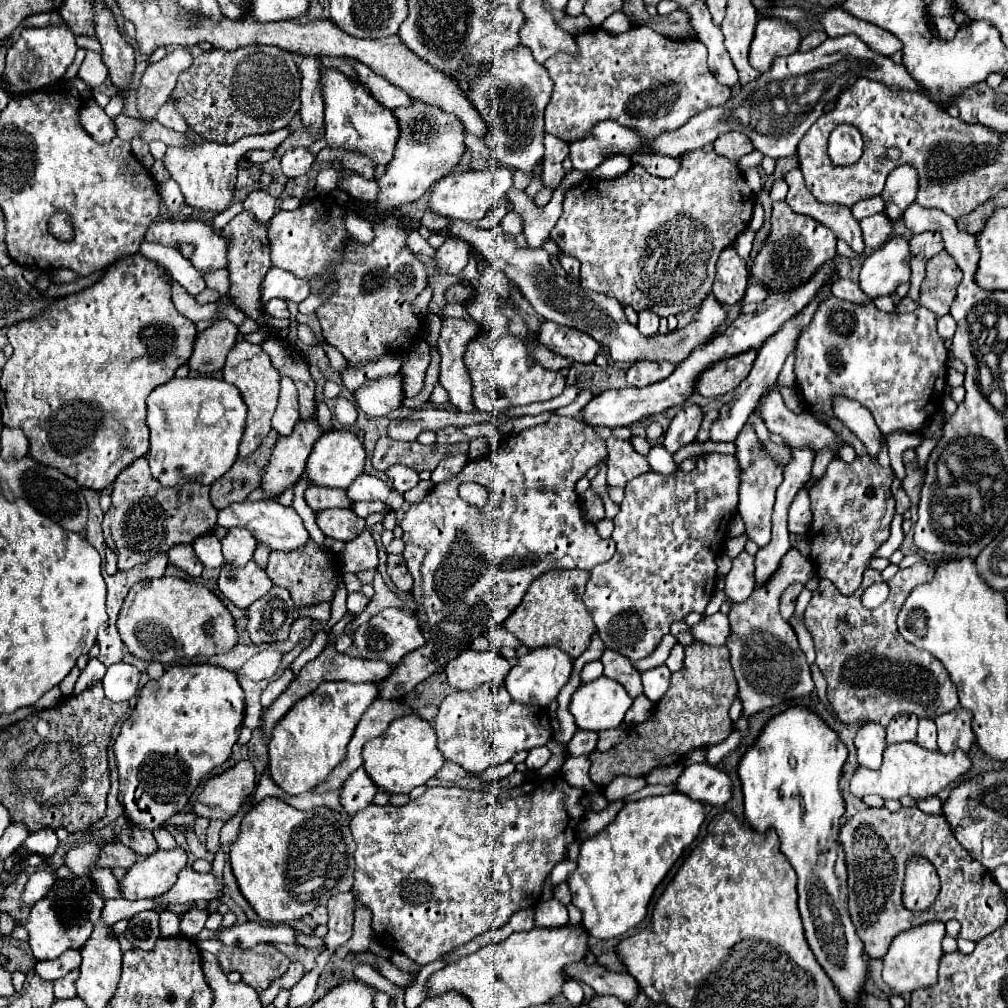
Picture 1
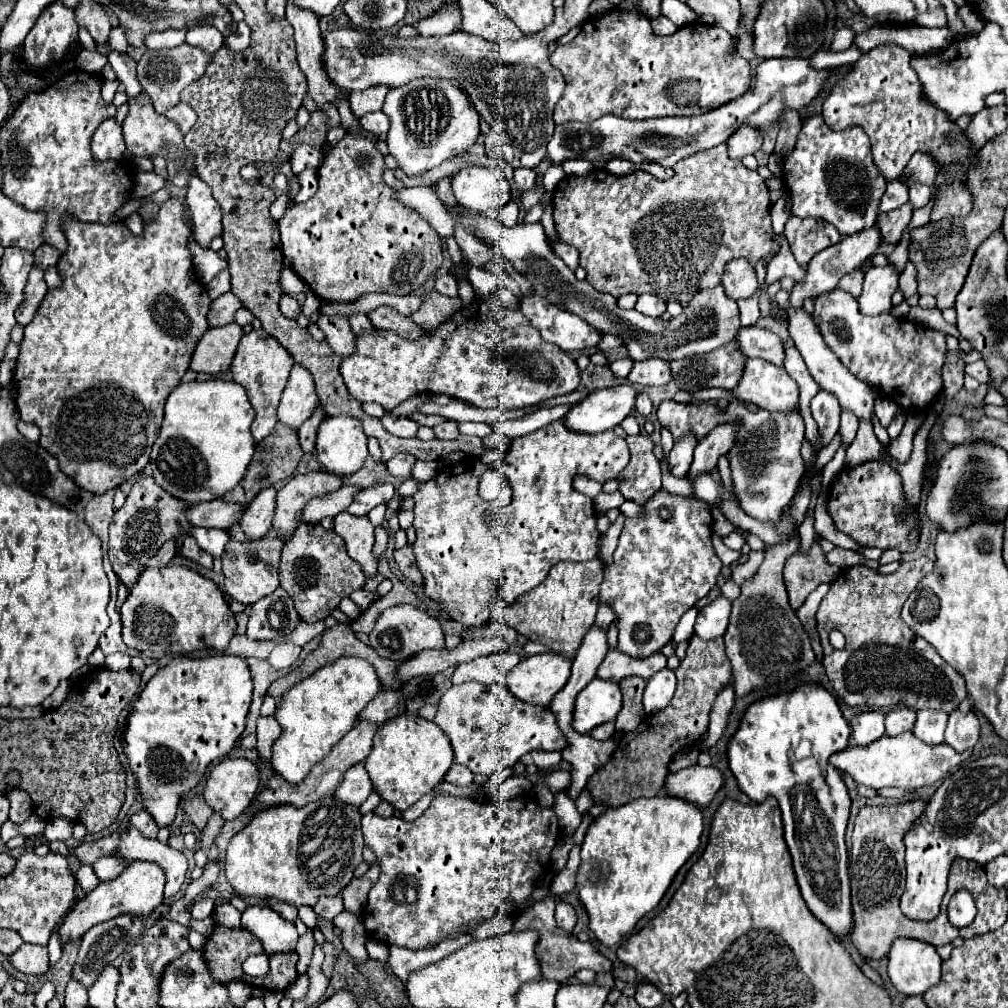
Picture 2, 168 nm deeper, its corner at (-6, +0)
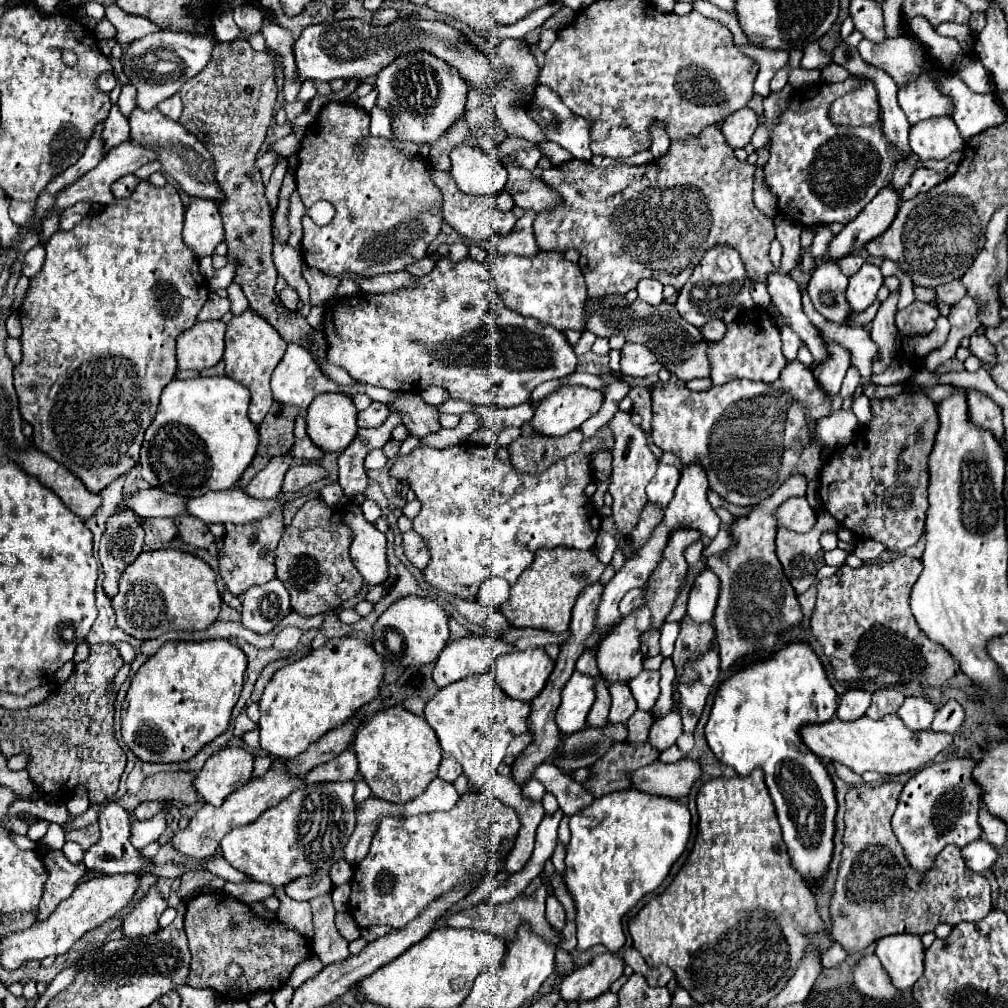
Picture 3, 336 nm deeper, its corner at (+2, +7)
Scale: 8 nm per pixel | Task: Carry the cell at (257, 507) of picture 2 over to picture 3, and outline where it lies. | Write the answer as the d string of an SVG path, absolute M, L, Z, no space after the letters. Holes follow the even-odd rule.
M277 456L273 458L261 472L257 472L253 476L253 480L247 484L245 492L257 500L267 500L267 498L275 498L281 492L281 484L283 484L283 476L289 470L291 464L291 456Z

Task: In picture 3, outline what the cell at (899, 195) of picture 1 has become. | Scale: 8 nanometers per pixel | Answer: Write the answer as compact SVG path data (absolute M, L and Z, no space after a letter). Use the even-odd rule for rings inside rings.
M951 116L923 120L911 126L909 142L913 154L919 156L921 162L927 160L945 160L953 152L963 148L963 138L957 132L957 124L953 124Z

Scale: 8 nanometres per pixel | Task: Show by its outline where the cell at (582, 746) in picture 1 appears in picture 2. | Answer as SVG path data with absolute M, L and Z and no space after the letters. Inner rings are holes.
M609 721L609 723L601 723L601 727L595 727L589 735L597 741L603 741L603 739L609 739L613 735L613 731L615 731L615 723Z

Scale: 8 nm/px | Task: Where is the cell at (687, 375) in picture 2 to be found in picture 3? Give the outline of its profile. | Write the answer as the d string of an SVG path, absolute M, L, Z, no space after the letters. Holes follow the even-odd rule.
M607 296L603 300L585 302L585 310L589 314L587 330L591 330L597 336L613 336L623 334L627 342L639 342L645 344L659 362L675 374L679 380L689 382L693 378L709 378L709 356L707 356L707 340L701 336L701 330L687 324L671 302L661 302L657 306L645 304L641 300L635 300L633 304L627 304L623 296Z

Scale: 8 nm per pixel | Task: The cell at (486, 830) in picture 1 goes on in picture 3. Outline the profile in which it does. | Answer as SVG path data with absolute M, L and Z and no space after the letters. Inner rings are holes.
M477 792L465 794L449 812L429 812L417 816L383 816L379 820L377 832L373 836L369 854L355 866L355 878L351 886L351 896L347 912L355 918L361 928L375 924L387 924L395 930L405 928L411 920L421 916L421 912L433 904L443 894L461 886L473 878L473 890L481 886L489 874L489 864L495 860L497 850L503 846L503 840L517 838L521 828L519 816L511 806L501 804L495 798L477 796Z

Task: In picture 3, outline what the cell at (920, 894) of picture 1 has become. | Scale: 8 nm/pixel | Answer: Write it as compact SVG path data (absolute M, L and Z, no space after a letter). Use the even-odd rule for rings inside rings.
M949 758L945 762L935 762L917 772L903 788L899 796L897 810L893 814L893 832L903 846L909 866L919 872L925 882L925 872L933 866L939 852L955 844L965 848L973 840L981 838L981 826L977 812L985 806L981 786L973 780L973 770L977 760L973 758Z

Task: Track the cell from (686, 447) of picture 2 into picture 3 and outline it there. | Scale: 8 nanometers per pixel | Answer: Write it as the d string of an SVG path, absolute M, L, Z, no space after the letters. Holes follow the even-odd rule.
M659 464L657 474L647 486L647 498L661 506L667 506L679 484L679 470L673 464Z

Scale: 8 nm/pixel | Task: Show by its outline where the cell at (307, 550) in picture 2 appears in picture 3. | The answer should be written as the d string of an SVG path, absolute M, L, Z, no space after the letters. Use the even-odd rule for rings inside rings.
M321 498L307 500L295 514L293 522L285 528L281 542L275 550L277 578L285 584L291 596L291 608L303 616L329 612L353 598L363 578L349 558L349 530L341 524L343 512L329 508Z

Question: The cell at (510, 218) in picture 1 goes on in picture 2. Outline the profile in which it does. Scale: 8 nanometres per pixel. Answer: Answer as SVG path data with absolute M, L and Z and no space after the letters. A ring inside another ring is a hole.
M539 173L539 175L537 175L537 183L535 183L535 187L533 187L531 191L525 191L525 193L523 193L521 199L523 199L523 207L525 207L525 211L527 211L529 207L533 207L535 203L539 203L539 199L541 199L541 195L543 195L543 191L545 191L541 179L543 179L543 175Z

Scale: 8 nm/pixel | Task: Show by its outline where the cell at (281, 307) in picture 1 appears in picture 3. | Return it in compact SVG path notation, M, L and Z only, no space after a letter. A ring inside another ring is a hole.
M285 288L285 290L281 290L281 292L279 292L279 298L281 298L281 302L283 302L283 306L285 306L287 310L297 310L299 296L297 296L297 292L295 292L295 290Z

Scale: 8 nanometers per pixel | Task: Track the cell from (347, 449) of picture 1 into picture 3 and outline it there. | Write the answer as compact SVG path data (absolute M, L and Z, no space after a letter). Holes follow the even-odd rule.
M321 394L307 408L307 434L323 452L343 452L357 430L357 408L349 396Z

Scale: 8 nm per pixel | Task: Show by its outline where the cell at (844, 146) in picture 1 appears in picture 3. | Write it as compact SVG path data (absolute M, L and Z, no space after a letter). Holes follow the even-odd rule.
M847 78L845 82L837 82L837 84L821 82L817 86L823 86L823 88L797 90L791 96L791 102L789 102L787 110L781 114L779 124L773 130L773 138L771 138L771 148L769 148L771 158L765 166L765 184L777 196L781 214L791 216L793 220L797 220L803 226L833 224L833 222L847 224L877 196L877 192L881 188L885 188L889 184L891 174L895 170L897 154L895 154L893 146L887 142L881 128L835 126L827 118L829 104L835 98L849 92L851 88L855 88L857 86L855 78Z

